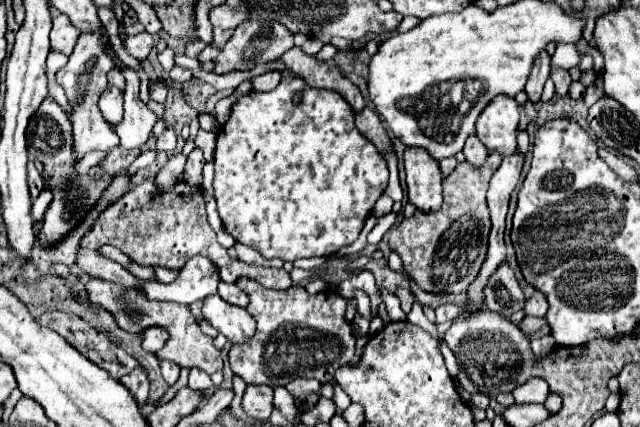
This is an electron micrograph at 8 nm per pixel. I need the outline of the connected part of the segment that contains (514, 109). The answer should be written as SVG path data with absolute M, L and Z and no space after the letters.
M497 95L481 111L475 133L489 151L511 155L517 149L517 123L519 105L509 95Z

